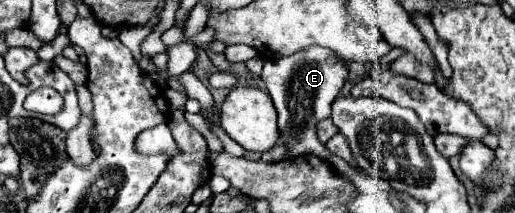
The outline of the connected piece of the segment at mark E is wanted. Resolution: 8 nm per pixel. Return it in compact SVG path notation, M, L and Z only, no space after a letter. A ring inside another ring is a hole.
M319 47L293 53L291 57L267 61L263 65L261 79L265 81L267 91L277 109L279 115L277 125L281 139L285 139L287 143L285 159L293 159L301 155L317 155L323 159L323 155L329 155L327 147L319 141L315 127L321 119L327 119L331 115L331 103L339 95L345 77L347 77L347 69L343 67L343 61L339 61L329 49L319 49Z

